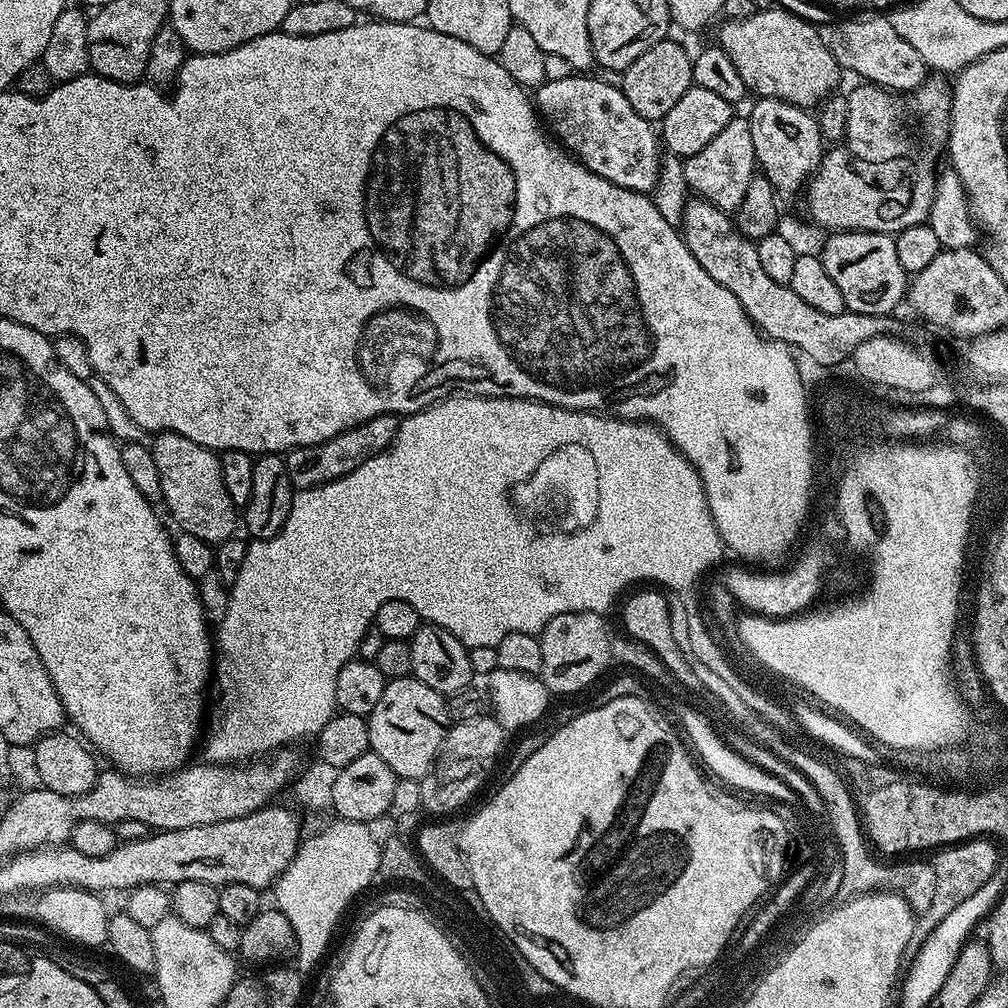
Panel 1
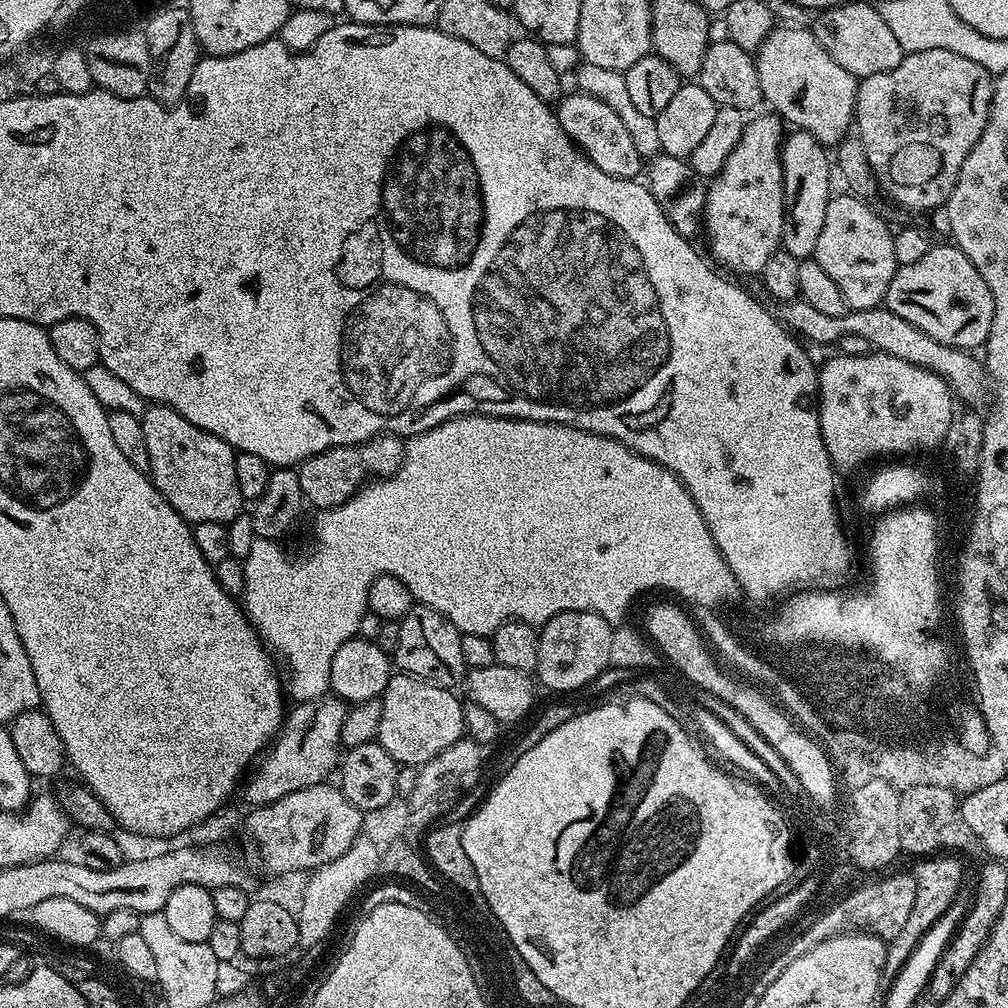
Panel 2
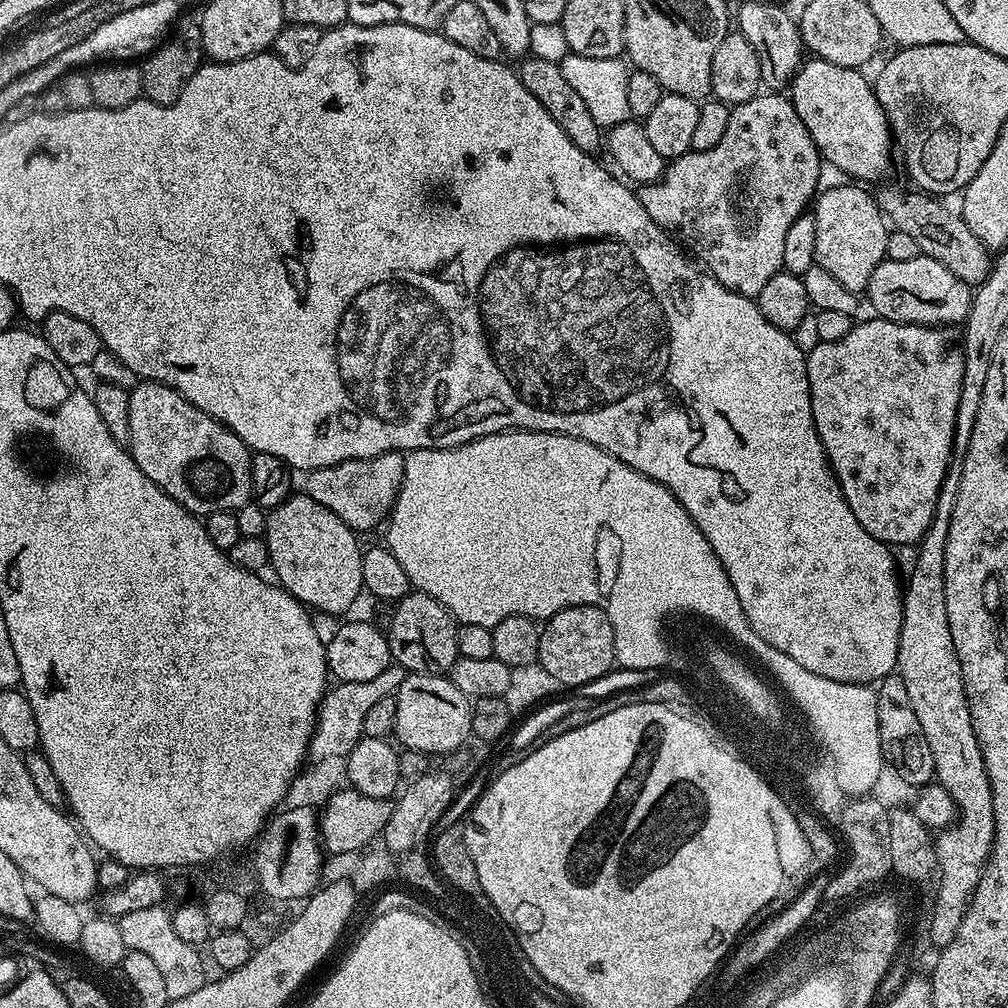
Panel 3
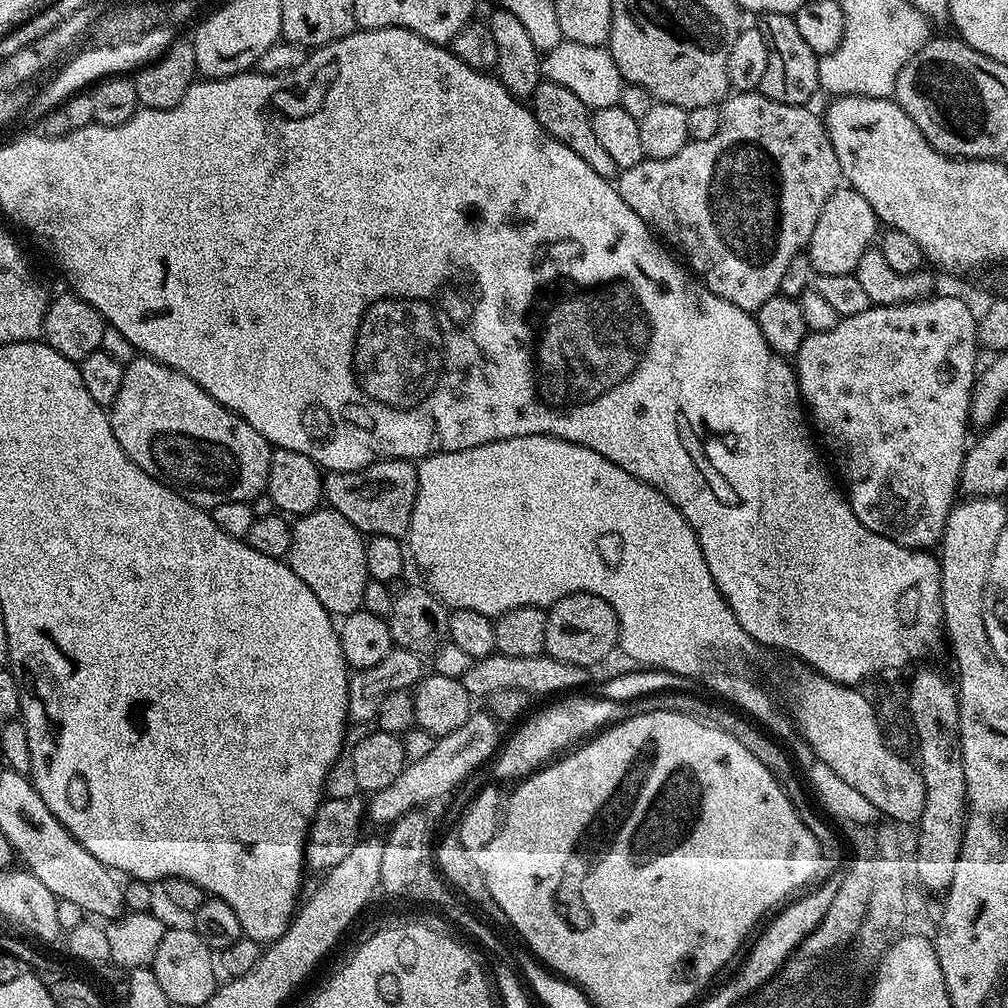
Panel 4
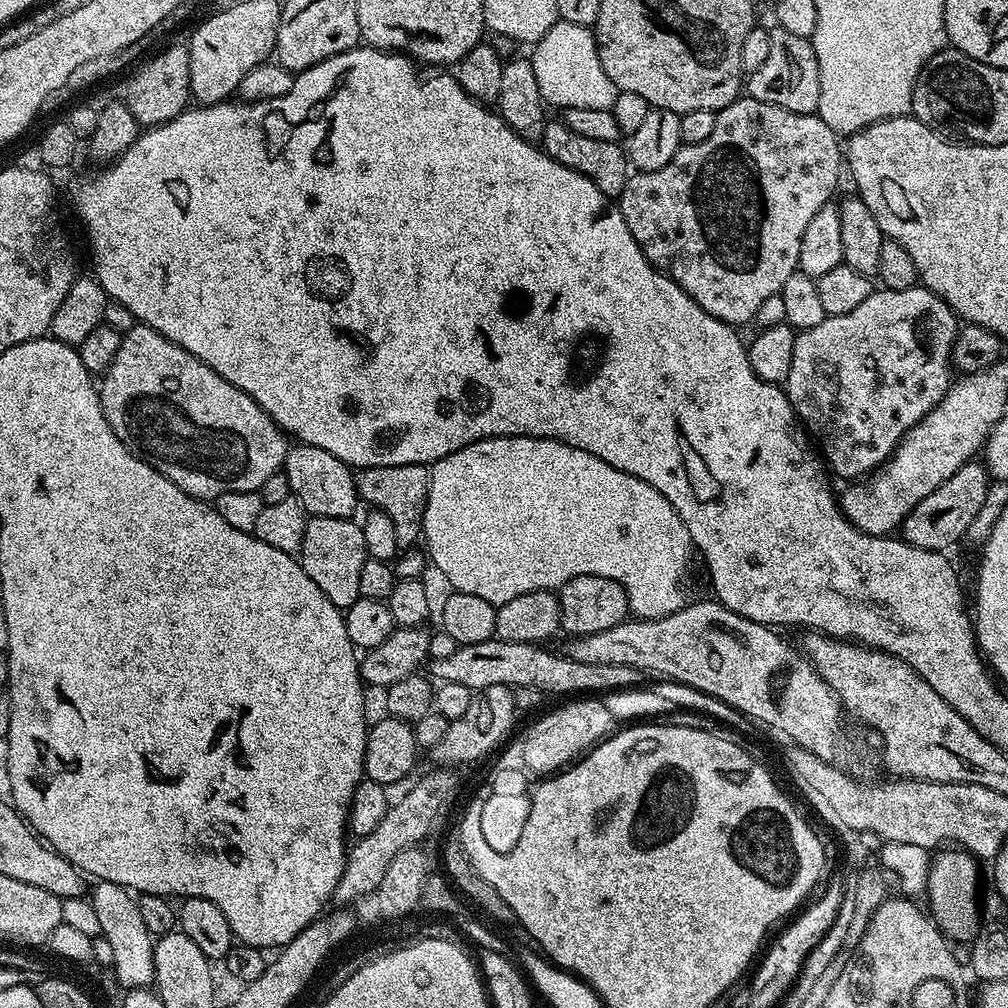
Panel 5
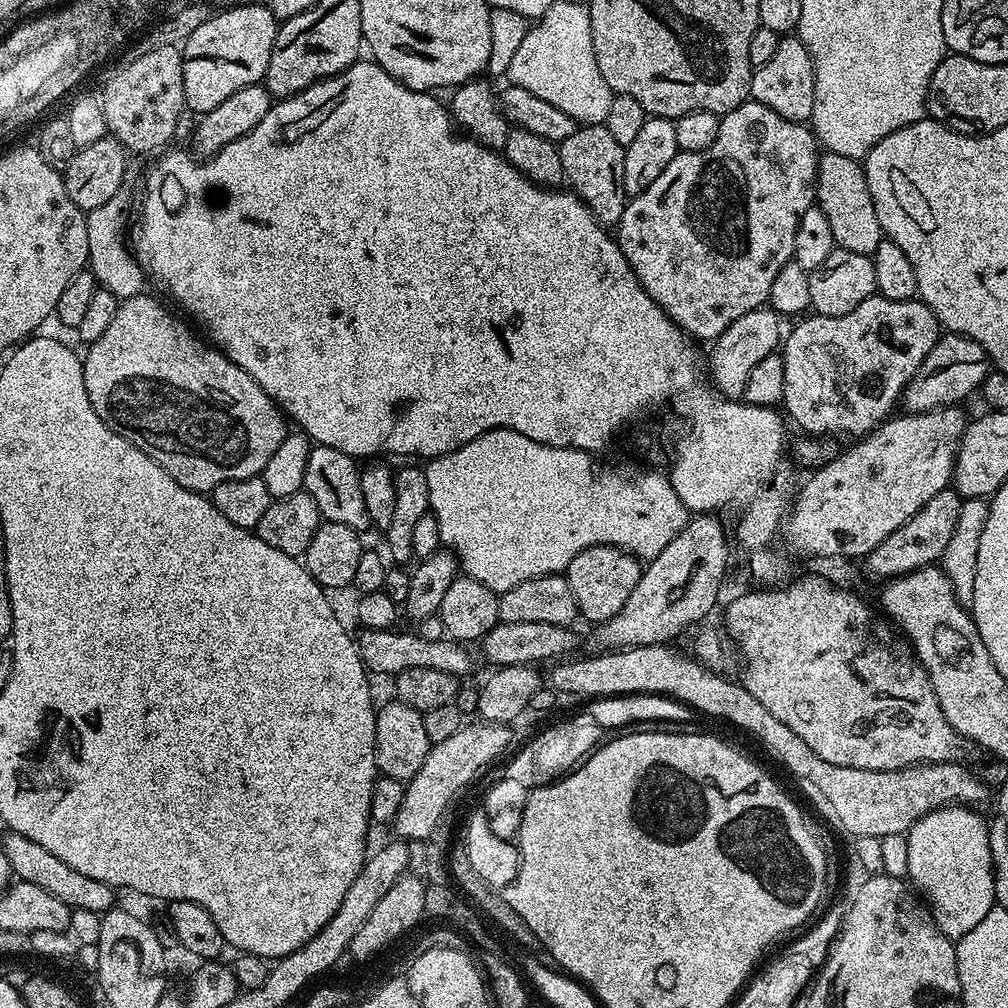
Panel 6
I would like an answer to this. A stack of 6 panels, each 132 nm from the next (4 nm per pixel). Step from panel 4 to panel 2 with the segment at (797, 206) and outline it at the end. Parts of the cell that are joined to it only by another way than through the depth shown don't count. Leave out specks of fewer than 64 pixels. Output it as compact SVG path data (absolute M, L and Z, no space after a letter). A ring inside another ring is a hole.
M753 115L749 119L747 126L742 130L742 138L738 138L738 146L734 146L730 158L726 158L726 166L722 166L718 176L711 177L704 203L702 232L703 235L708 235L708 240L712 243L713 254L729 268L729 273L741 272L744 276L759 277L766 262L770 262L772 255L782 248L785 202L780 153L786 137L786 128L779 116L767 115Z

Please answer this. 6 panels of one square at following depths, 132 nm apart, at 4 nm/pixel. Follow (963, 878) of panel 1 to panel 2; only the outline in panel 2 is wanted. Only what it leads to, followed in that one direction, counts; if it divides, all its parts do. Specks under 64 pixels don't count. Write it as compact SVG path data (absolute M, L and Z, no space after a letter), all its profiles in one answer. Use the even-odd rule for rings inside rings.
M944 854L930 856L917 861L920 863L914 865L910 870L900 870L890 874L893 880L908 880L908 884L914 884L915 888L912 890L912 908L908 908L908 916L904 919L902 930L898 930L896 937L887 941L886 944L883 975L885 981L892 981L902 970L903 964L910 958L916 943L926 934L931 924L947 910L960 888L963 887L962 866L952 857L954 856Z

